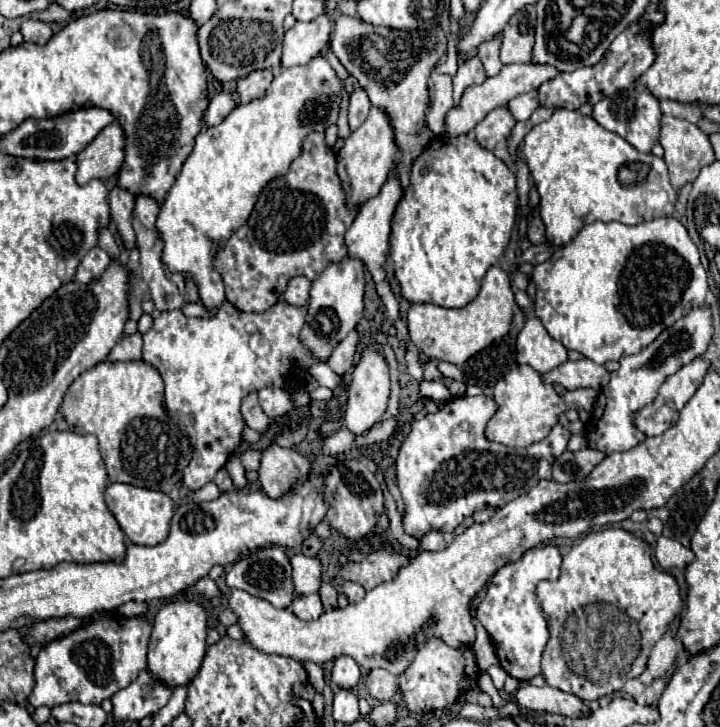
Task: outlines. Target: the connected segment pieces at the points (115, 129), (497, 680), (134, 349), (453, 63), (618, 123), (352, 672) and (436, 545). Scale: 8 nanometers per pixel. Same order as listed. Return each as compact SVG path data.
M117 123L107 125L79 155L77 155L77 175L79 185L87 185L91 179L109 179L117 175L123 165L123 129Z
M499 664L492 665L487 670L487 673L492 678L494 686L499 691L503 690L502 687L504 685L507 675L508 675L505 671L502 671L502 670L504 670L504 669Z
M133 333L133 335L125 335L107 355L107 361L139 361L141 359L141 349L143 349L143 341L141 341L141 333Z
M450 35L448 38L448 48L447 48L447 63L445 65L439 65L435 70L438 73L448 74L453 77L458 69L458 57L457 57L457 46L459 42L459 37L455 35Z
M635 89L627 91L627 95L613 95L613 97L605 97L601 99L595 107L593 107L593 115L591 115L603 129L617 133L619 137L623 137L625 141L629 141L637 151L649 153L651 147L657 143L659 139L659 119L661 119L661 109L659 109L659 101L651 95L651 93L637 93Z
M341 655L333 661L333 681L343 687L343 689L351 689L357 685L359 681L359 665L353 661L353 657L349 655Z
M431 531L421 539L421 547L425 551L441 551L445 549L449 543L453 541L451 533L443 533L443 531Z

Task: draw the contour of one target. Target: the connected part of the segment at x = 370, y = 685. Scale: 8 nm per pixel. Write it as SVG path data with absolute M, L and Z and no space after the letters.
M373 669L367 675L367 689L371 697L379 701L389 701L397 693L397 677L385 669Z

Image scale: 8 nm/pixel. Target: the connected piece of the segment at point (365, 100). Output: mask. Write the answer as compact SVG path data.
M355 85L351 91L351 105L349 105L349 127L351 129L357 129L365 121L365 117L369 115L369 107L371 107L369 95L365 93L363 87Z

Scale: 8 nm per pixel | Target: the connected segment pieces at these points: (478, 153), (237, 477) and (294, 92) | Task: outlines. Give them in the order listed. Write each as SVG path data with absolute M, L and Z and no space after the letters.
M471 133L461 137L439 135L415 159L411 167L411 183L399 201L391 221L391 261L401 295L411 303L433 303L439 307L465 307L471 303L485 277L485 271L503 255L517 213L515 173L481 147Z
M237 453L229 457L229 461L227 461L225 469L227 469L227 473L231 475L231 479L233 479L233 485L235 485L235 489L243 489L243 487L247 485L247 477L245 477L245 467L241 465L241 459L239 459L239 455L237 455Z
M317 55L307 65L297 65L283 69L271 83L267 95L263 99L251 101L249 105L237 105L223 123L215 127L207 127L195 139L195 147L179 177L175 179L171 191L167 193L161 211L157 215L157 233L163 241L163 255L161 261L167 265L169 271L181 273L185 279L191 279L199 291L199 297L205 307L215 309L223 299L223 281L221 273L217 273L213 265L213 257L221 251L221 245L229 241L229 237L245 225L253 205L261 193L261 189L275 177L281 177L289 171L291 161L301 153L301 141L311 131L325 131L329 125L337 121L341 103L341 85L339 77L327 63L323 55Z

